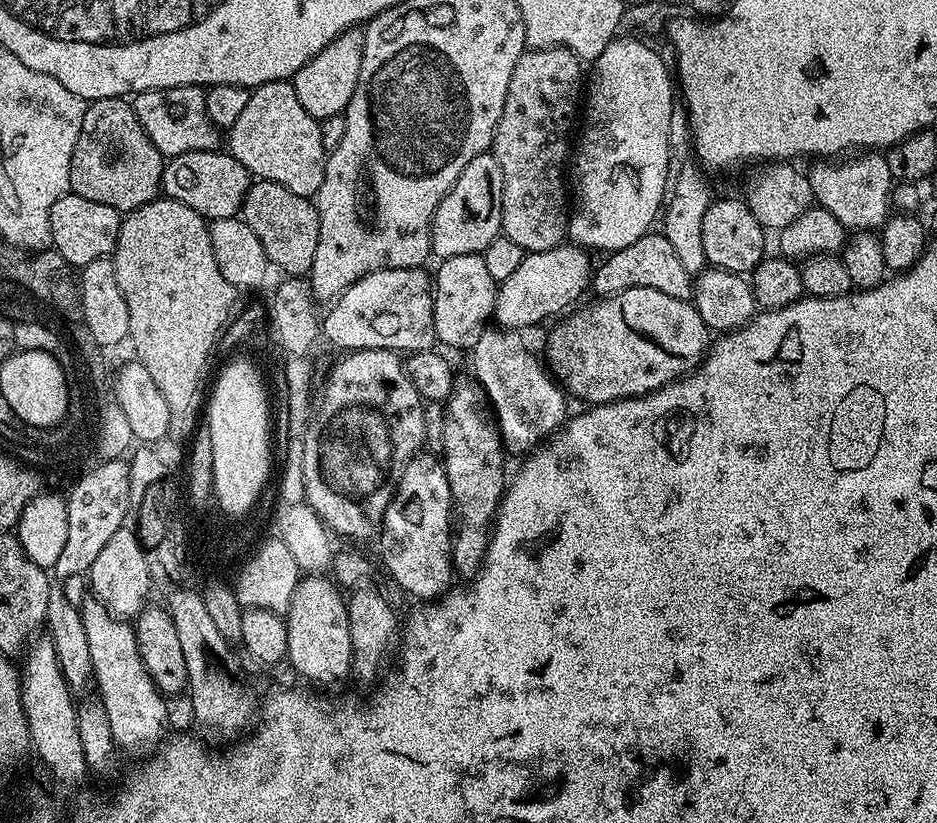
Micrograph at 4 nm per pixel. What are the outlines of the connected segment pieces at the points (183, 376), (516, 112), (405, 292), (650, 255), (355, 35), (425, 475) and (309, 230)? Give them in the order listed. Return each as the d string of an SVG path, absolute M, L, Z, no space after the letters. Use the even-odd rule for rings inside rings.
M157 198L121 219L116 250L111 257L118 290L122 290L130 314L128 340L136 351L135 359L146 366L150 378L154 378L154 386L158 386L162 398L166 398L166 407L170 410L168 436L176 440L187 441L198 427L202 416L201 405L200 408L196 405L196 394L202 386L198 379L200 373L208 376L210 372L210 368L203 364L204 355L214 329L228 312L232 289L235 288L222 278L222 270L218 270L218 262L214 262L214 246L210 246L208 226L209 221L190 210L190 206L182 206L177 200Z
M533 48L525 51L518 66L514 66L514 78L510 78L510 90L506 90L506 106L502 106L502 118L490 151L502 170L500 227L503 235L508 236L510 242L518 242L526 254L557 248L565 243L568 235L570 200L566 195L566 161L570 156L568 135L572 132L572 123L575 120L577 123L578 105L582 100L580 67L580 57L569 48Z
M423 267L418 268L383 268L382 270L374 270L370 274L366 274L358 282L354 282L347 290L340 296L337 296L332 308L324 316L324 336L336 348L344 348L340 350L359 350L362 348L385 348L391 352L398 352L401 354L411 354L414 352L430 352L437 347L438 341L436 339L436 331L434 330L434 298L432 297L432 289L434 287L434 280L431 275L424 273Z
M653 230L648 235L638 238L638 242L630 242L617 252L609 252L604 260L595 265L590 281L591 291L597 297L613 296L627 288L649 288L650 290L662 290L662 294L670 294L670 298L691 301L694 291L694 276L688 273L682 266L681 259L674 254L664 235Z
M357 26L348 28L334 42L330 42L318 54L314 54L293 74L290 83L294 86L294 94L298 94L298 102L318 121L334 118L334 114L344 112L348 108L350 98L354 98L354 86L358 86L358 73L362 70L362 50L364 49L364 28Z
M428 450L421 451L400 475L396 493L378 529L380 560L402 591L417 596L420 602L435 601L449 591L454 580L453 535L454 509L446 470Z
M257 179L248 188L242 209L242 219L258 234L262 250L266 250L269 265L281 268L288 278L304 278L312 271L314 254L318 251L318 210L309 197L299 196L278 182Z

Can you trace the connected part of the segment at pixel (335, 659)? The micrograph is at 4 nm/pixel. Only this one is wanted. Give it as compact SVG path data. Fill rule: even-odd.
M312 574L301 579L292 595L292 601L286 613L288 626L288 655L287 663L292 663L292 668L300 676L313 680L316 684L332 684L344 675L353 671L352 643L350 642L350 618L345 597L340 597L341 589L331 579L320 574Z

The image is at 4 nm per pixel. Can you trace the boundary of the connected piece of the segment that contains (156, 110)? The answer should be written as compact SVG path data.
M191 84L177 88L147 88L145 92L135 93L131 101L142 130L154 142L154 146L166 158L187 152L211 152L222 144L221 133L210 122L204 101L205 89Z

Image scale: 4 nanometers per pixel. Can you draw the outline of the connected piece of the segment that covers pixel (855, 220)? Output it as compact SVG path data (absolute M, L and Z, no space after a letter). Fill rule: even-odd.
M876 150L853 156L856 156L853 160L813 163L816 165L812 172L807 173L807 178L812 183L815 203L830 210L845 230L879 230L890 215L890 197L894 187L888 157Z

